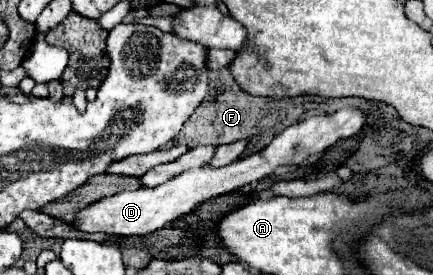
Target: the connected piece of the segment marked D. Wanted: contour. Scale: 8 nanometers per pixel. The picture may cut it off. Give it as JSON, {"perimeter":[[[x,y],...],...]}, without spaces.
{"perimeter":[[[342,108],[336,114],[330,116],[312,116],[304,122],[298,122],[284,132],[280,132],[264,150],[236,160],[228,166],[222,168],[212,168],[212,166],[202,166],[202,168],[192,168],[186,170],[184,174],[174,176],[166,184],[160,184],[156,188],[140,188],[134,192],[118,192],[116,196],[108,196],[104,200],[98,200],[96,204],[84,208],[84,212],[76,214],[76,228],[82,232],[102,232],[108,236],[144,236],[152,234],[154,230],[164,228],[166,224],[174,222],[176,218],[188,214],[192,208],[198,204],[232,192],[244,184],[258,182],[266,176],[270,176],[278,166],[298,166],[302,164],[308,156],[324,152],[332,144],[336,144],[340,138],[350,138],[360,132],[364,126],[364,114],[358,112],[356,108]]]}

